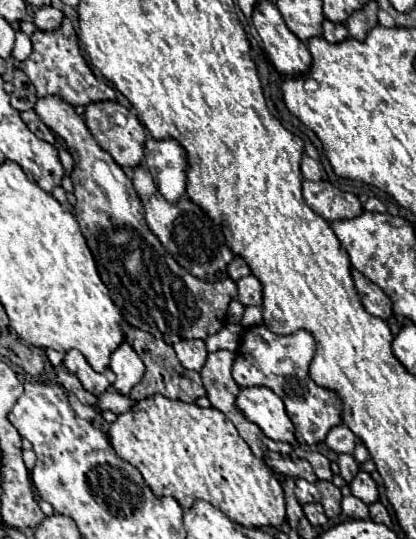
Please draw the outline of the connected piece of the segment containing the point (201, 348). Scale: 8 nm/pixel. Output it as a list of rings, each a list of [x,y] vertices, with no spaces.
[[[181,340],[177,344],[173,344],[175,354],[181,362],[181,366],[185,366],[187,370],[195,370],[199,372],[201,366],[207,360],[207,348],[205,348],[205,340]]]

